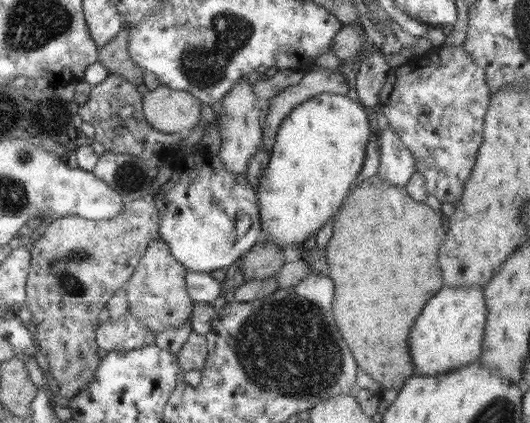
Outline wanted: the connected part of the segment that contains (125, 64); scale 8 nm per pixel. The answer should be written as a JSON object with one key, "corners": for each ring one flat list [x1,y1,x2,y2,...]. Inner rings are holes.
{"corners":[[125,25,121,32,106,45,98,49,99,62,106,68,109,74,123,77,127,82,138,87,143,84,143,70,129,58,129,32]]}

